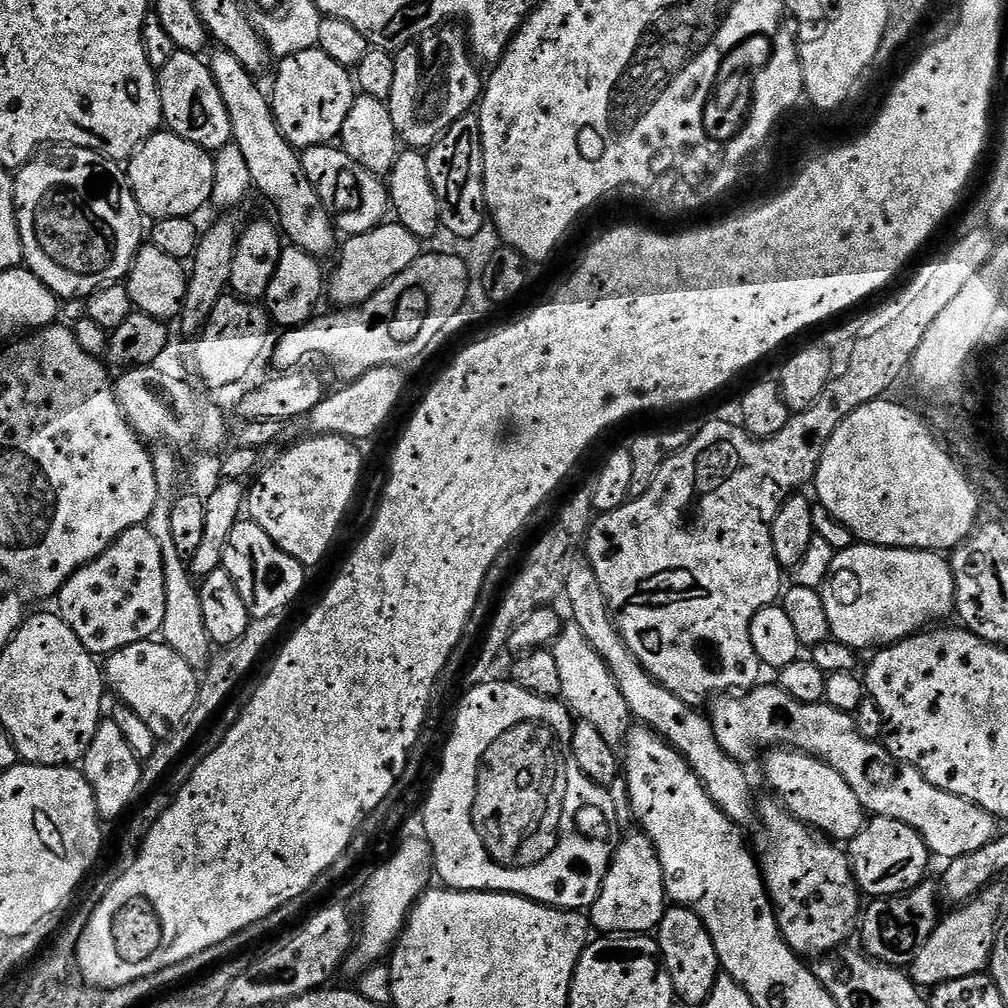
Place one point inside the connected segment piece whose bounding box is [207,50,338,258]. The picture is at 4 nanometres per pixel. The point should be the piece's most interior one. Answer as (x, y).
(276, 171)

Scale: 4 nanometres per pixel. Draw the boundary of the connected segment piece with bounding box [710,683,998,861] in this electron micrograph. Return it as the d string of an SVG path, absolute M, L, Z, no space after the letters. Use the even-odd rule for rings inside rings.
M775 683L766 684L745 691L743 695L724 694L711 701L712 729L726 754L748 762L759 748L772 750L783 746L824 760L838 770L846 782L850 782L850 790L858 794L858 802L865 813L910 826L924 839L929 853L933 857L944 856L945 861L962 854L974 854L974 850L982 850L982 846L996 839L996 817L966 798L938 790L938 786L926 782L924 775L914 766L899 764L883 743L860 731L849 713L834 710L827 702L803 704Z

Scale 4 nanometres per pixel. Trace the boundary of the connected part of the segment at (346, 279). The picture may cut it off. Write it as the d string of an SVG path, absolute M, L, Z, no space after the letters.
M385 222L366 234L349 236L339 249L340 261L332 272L332 281L327 281L327 299L332 299L336 303L335 307L340 310L358 308L394 277L402 274L421 255L422 240L399 222Z

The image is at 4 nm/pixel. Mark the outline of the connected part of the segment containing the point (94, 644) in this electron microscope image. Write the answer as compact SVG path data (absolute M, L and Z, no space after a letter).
M137 526L126 530L101 556L94 558L86 566L82 566L60 587L58 593L58 601L60 600L60 608L58 607L59 616L70 626L70 630L74 630L74 634L78 634L78 642L82 642L82 646L86 646L86 650L97 658L107 658L111 656L113 652L122 650L126 646L134 646L143 640L151 640L161 631L163 619L166 615L166 574L163 572L161 537L156 537L150 529L151 527L148 526Z

